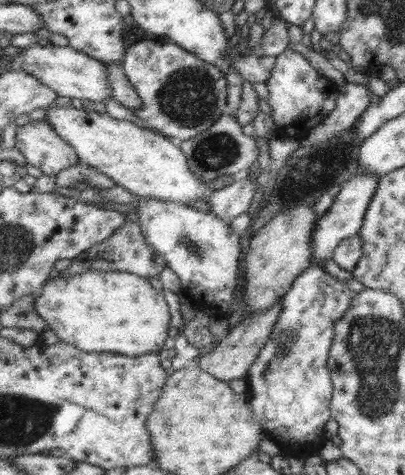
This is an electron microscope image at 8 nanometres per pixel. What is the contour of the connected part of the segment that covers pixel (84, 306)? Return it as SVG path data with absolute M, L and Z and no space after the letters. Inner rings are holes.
M91 269L85 273L55 274L37 294L37 312L51 324L51 330L61 342L72 343L86 352L111 352L137 357L145 354L162 354L169 339L171 313L167 299L161 291L151 287L147 278L125 271L100 271Z

